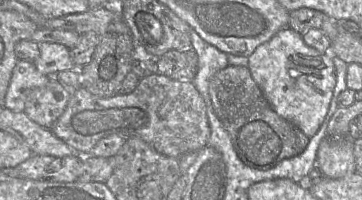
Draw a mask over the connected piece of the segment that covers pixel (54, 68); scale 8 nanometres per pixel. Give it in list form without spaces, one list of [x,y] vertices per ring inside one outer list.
[[[37,43],[40,55],[33,62],[37,70],[47,76],[55,76],[58,72],[78,68],[72,62],[70,49],[58,43]]]

